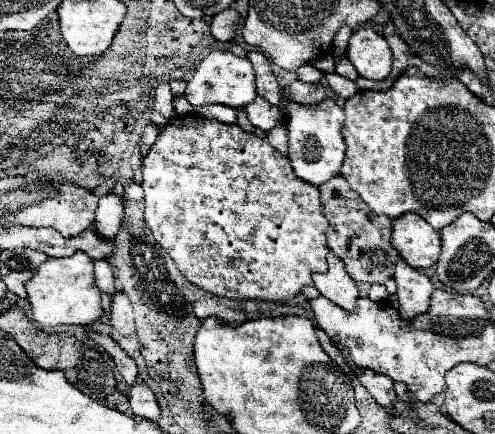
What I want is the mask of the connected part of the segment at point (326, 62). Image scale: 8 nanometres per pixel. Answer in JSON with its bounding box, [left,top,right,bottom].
[309,54,335,73]

